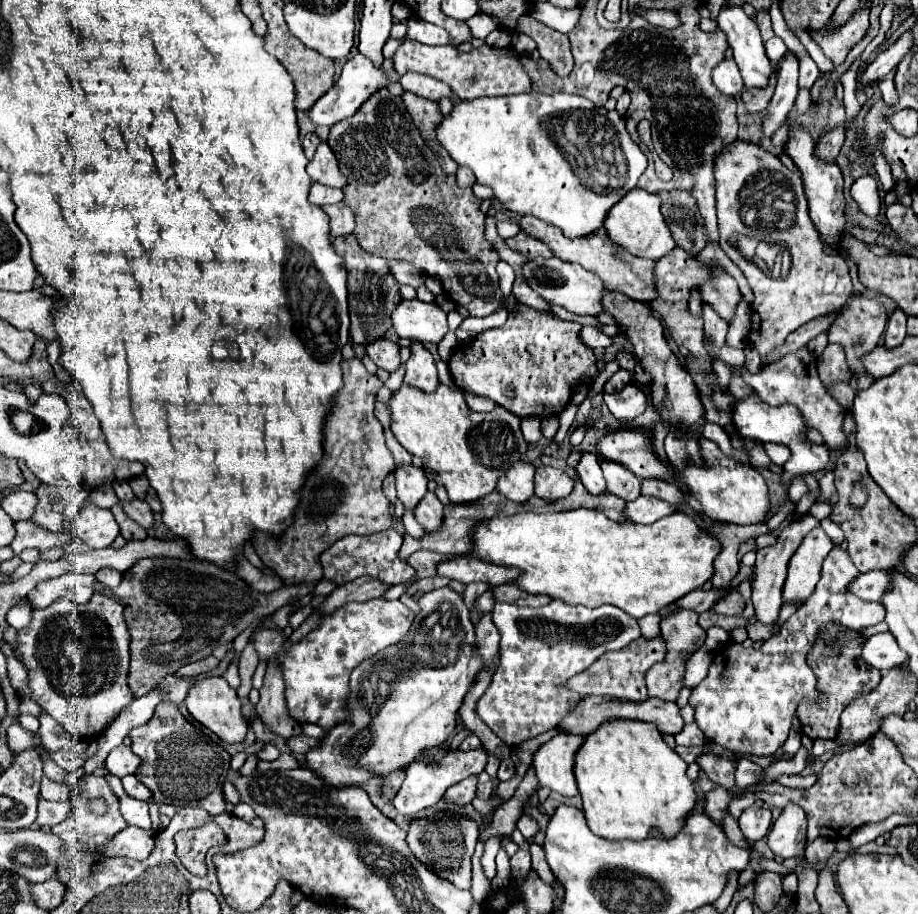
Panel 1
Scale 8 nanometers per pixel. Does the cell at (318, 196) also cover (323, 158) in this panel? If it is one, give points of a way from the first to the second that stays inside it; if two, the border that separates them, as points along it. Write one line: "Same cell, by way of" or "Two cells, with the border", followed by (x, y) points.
Two cells, with the border (312, 182), (322, 183), (323, 185), (328, 185), (334, 188), (342, 188)

